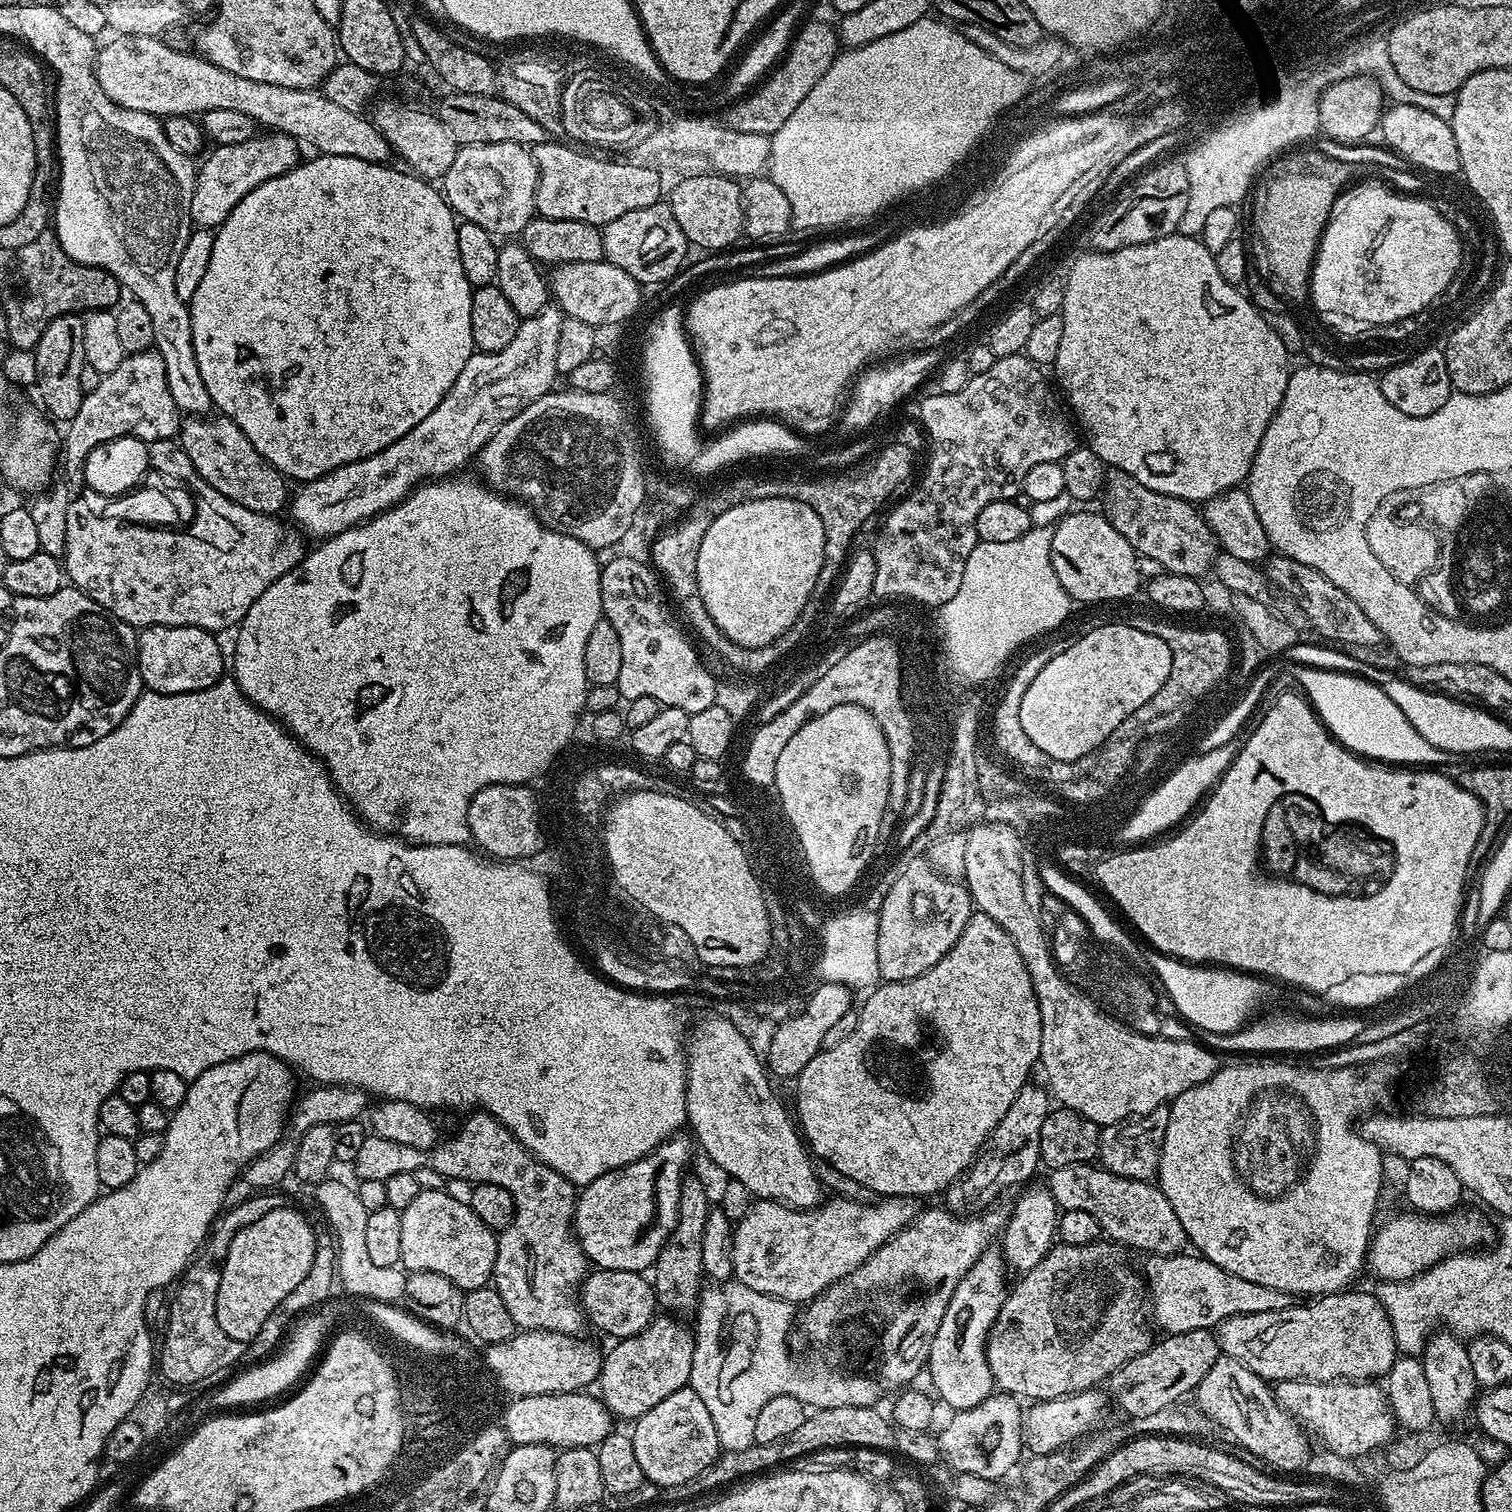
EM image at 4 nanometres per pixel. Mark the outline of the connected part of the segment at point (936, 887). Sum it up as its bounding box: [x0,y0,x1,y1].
[878,858,973,980]

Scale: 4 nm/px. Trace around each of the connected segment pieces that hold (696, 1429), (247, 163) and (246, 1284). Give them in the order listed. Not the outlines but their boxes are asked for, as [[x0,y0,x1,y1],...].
[[630,1387,721,1490],[188,131,302,228],[216,1206,317,1342]]

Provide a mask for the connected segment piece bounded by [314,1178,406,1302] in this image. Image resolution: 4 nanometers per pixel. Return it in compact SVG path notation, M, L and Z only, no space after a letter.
M329 1178L315 1185L316 1204L324 1215L336 1245L336 1267L338 1269L339 1287L344 1287L355 1298L400 1302L404 1300L406 1275L399 1267L383 1268L374 1266L370 1254L366 1251L366 1218L368 1211L362 1201L356 1197L355 1187L344 1180Z

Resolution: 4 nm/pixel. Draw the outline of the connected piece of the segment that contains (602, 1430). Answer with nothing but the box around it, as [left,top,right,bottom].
[504,1391,614,1450]

